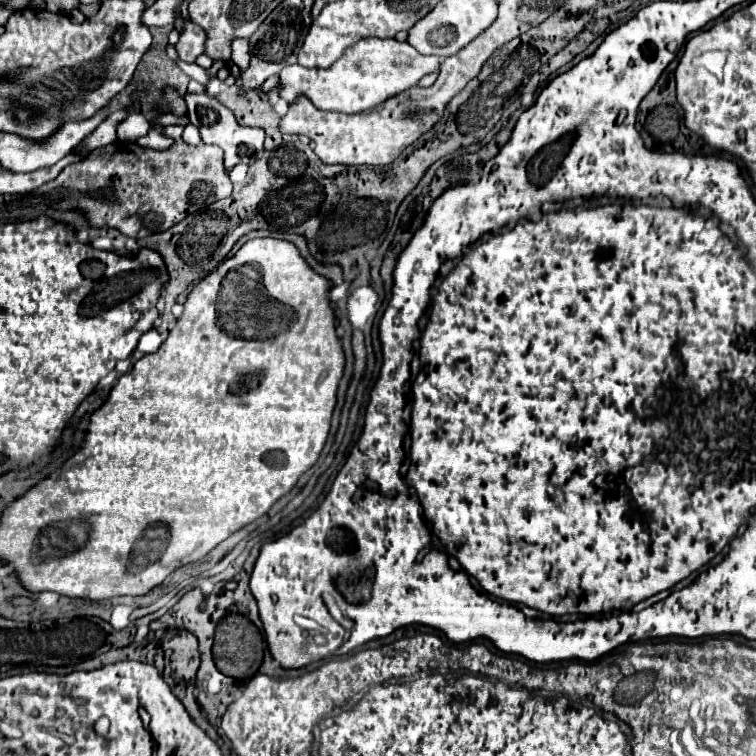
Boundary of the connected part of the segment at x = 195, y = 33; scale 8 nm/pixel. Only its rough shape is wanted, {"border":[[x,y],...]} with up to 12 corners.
{"border":[[184,22],[176,44],[180,60],[194,62],[204,52],[204,32]]}

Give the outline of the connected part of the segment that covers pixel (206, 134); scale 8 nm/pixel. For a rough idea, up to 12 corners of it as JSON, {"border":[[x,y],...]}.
{"border":[[186,94],[190,124],[224,150],[224,166],[256,160],[264,130],[240,126],[208,94]]}

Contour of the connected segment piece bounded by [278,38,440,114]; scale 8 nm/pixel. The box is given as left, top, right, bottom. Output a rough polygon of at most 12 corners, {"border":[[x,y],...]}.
{"border":[[364,38],[330,68],[286,66],[288,104],[346,114],[440,70],[408,42]]}

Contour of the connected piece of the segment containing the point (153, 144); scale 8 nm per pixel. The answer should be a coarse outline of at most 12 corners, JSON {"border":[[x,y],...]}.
{"border":[[162,128],[150,132],[136,142],[142,148],[166,150],[174,144],[164,136]]}

